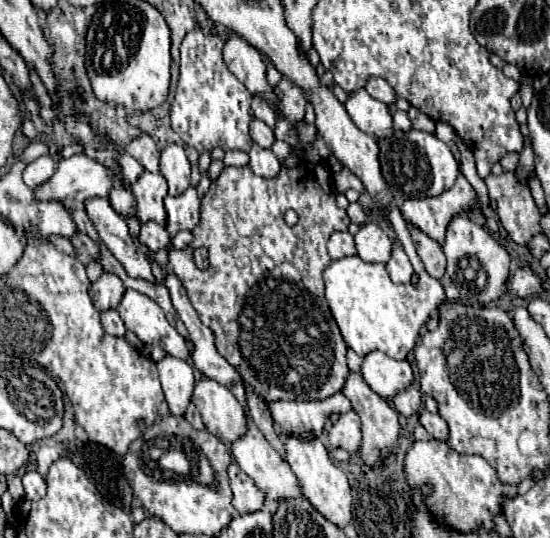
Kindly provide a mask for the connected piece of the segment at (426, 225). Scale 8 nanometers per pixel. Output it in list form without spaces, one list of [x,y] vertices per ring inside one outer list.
[[[462,170],[458,176],[458,184],[434,198],[420,198],[420,200],[406,200],[400,206],[404,220],[422,232],[426,232],[436,242],[444,244],[446,228],[454,216],[460,212],[472,210],[476,202],[476,192],[464,178]]]

